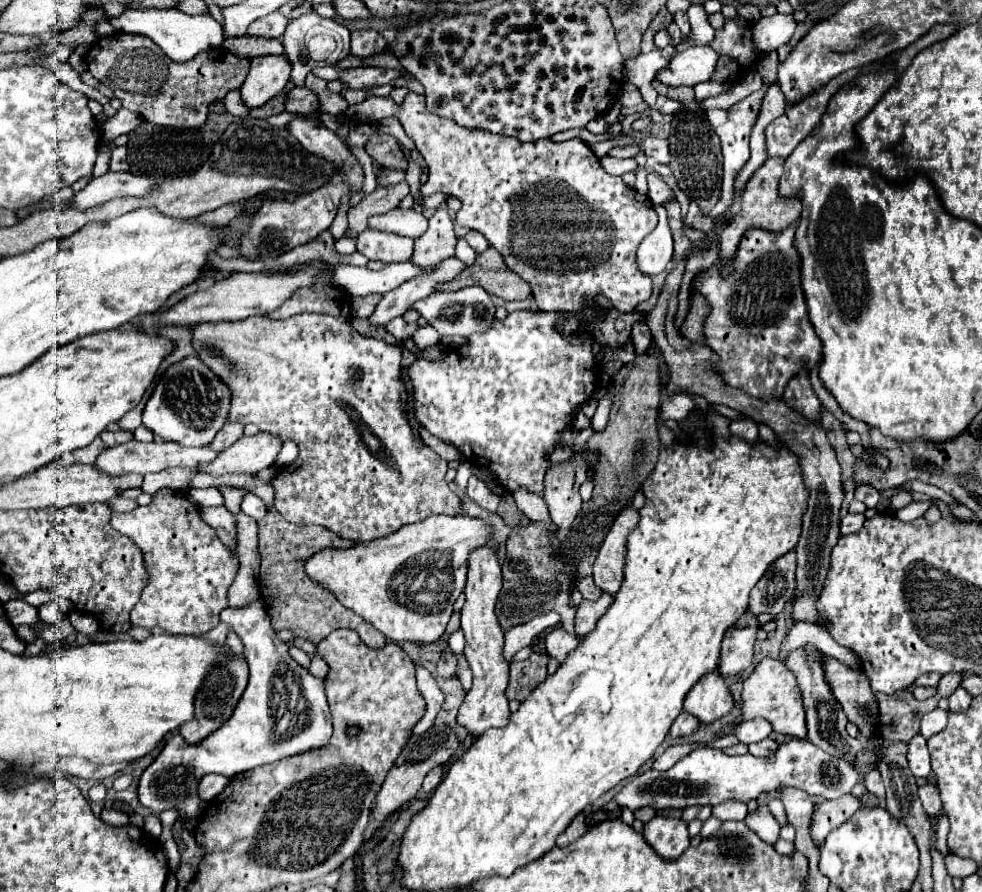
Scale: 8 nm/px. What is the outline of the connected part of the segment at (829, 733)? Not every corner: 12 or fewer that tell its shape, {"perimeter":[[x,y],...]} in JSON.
{"perimeter":[[787,655],[805,713],[807,739],[853,763],[863,749],[845,731],[847,717],[821,655]]}

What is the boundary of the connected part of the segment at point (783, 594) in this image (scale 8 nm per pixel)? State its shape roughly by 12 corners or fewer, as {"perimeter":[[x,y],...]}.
{"perimeter":[[795,551],[769,565],[747,611],[779,615],[795,591]]}

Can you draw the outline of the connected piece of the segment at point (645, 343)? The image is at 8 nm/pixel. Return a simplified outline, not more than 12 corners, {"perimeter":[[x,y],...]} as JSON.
{"perimeter":[[645,321],[633,323],[635,355],[649,349],[651,333]]}

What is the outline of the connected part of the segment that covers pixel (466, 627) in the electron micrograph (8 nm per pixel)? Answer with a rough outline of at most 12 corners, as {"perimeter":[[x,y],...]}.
{"perimeter":[[467,561],[461,629],[473,687],[459,723],[479,737],[509,723],[509,665],[495,617],[501,563]]}

